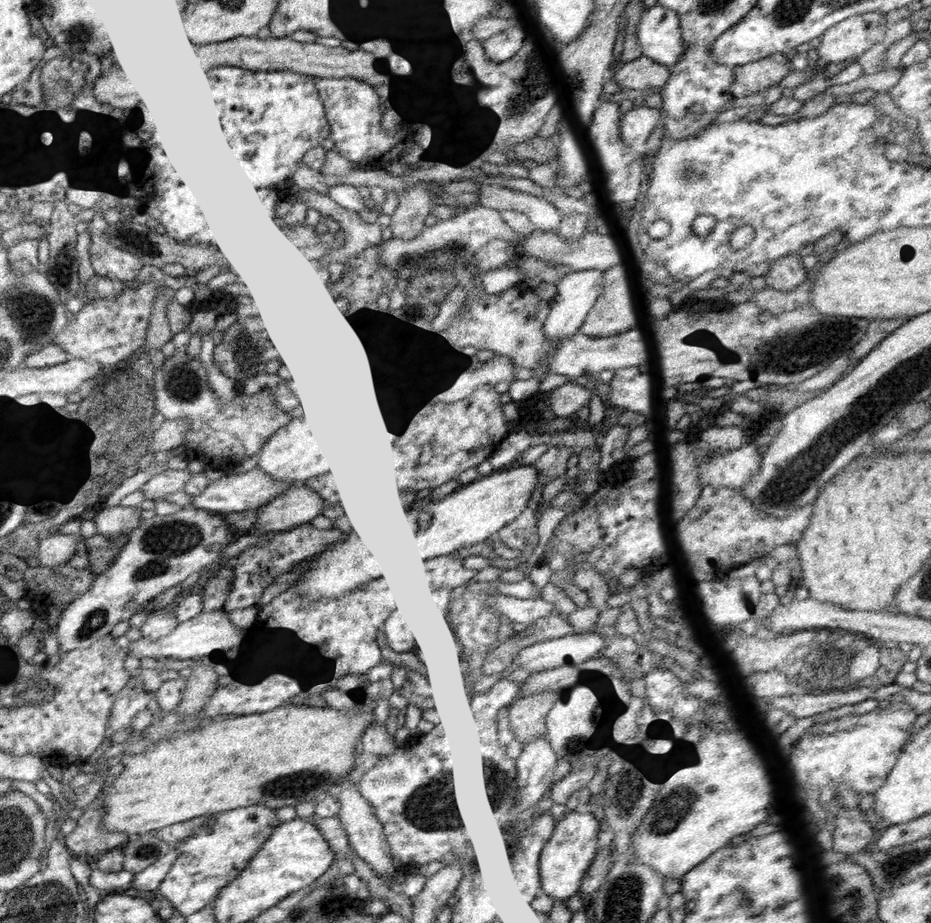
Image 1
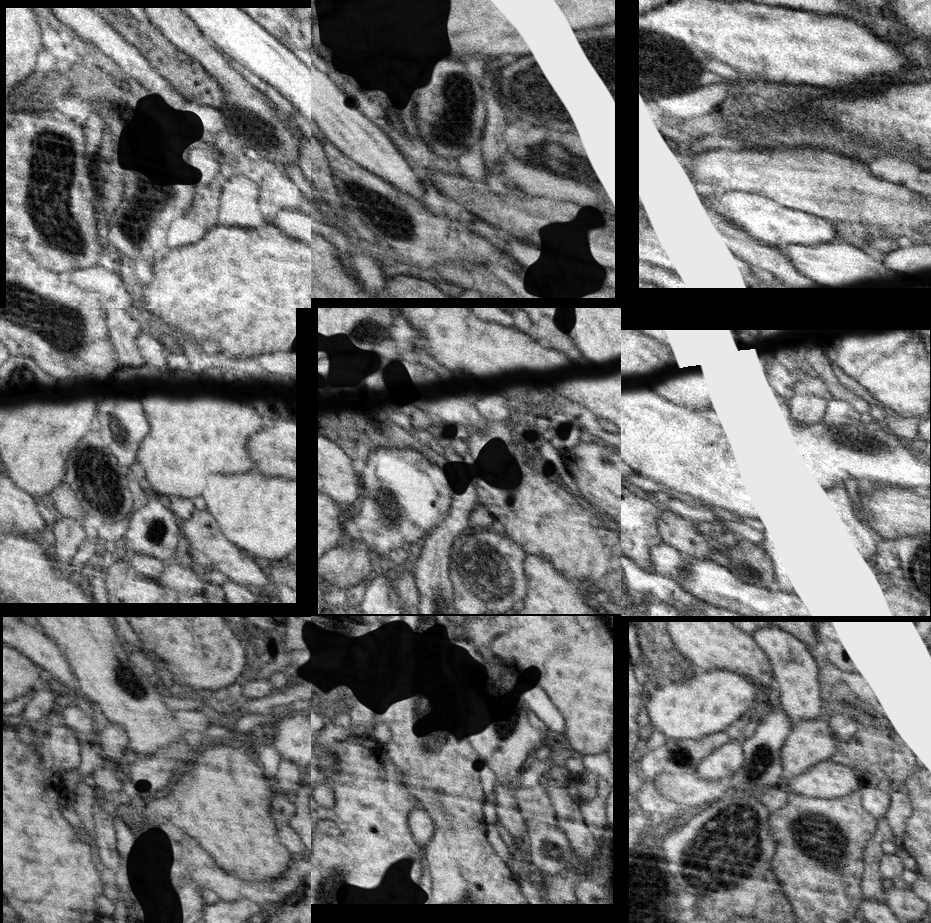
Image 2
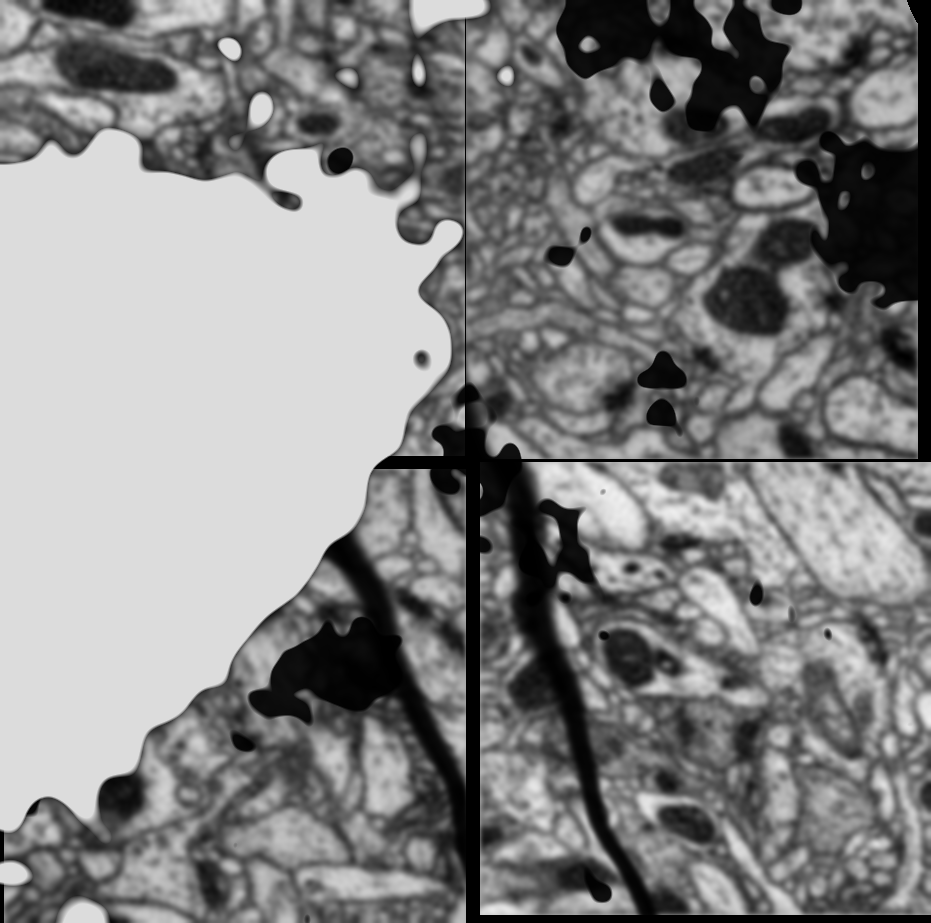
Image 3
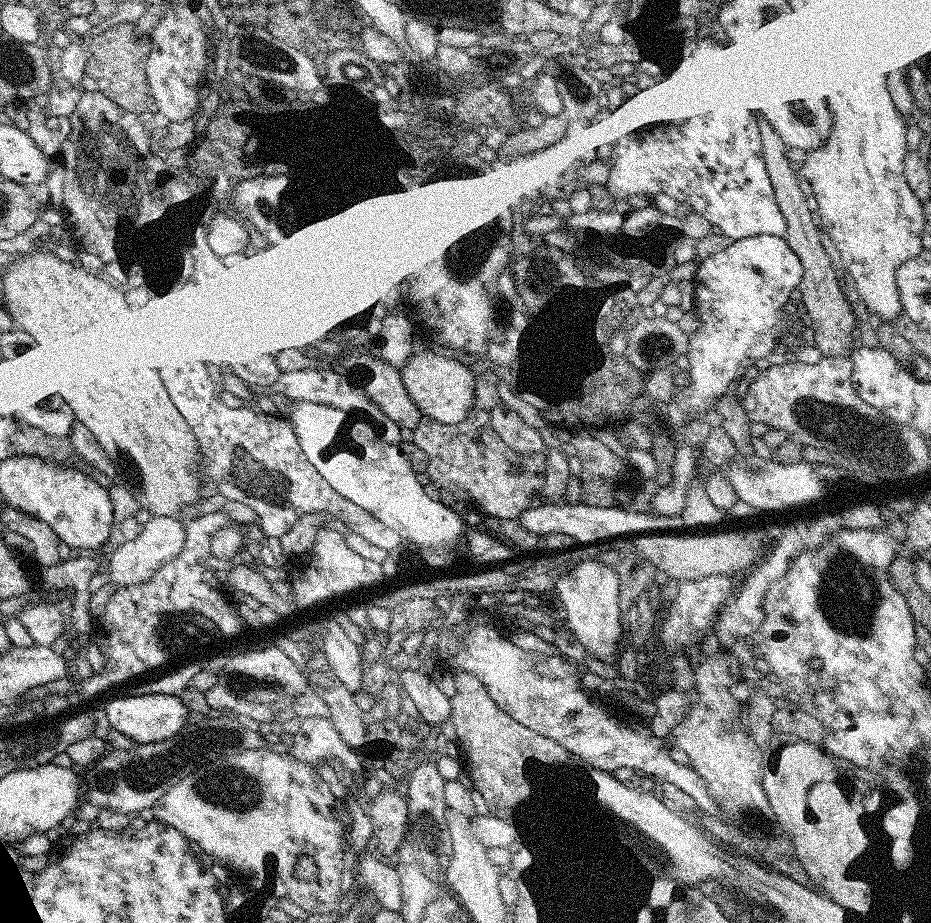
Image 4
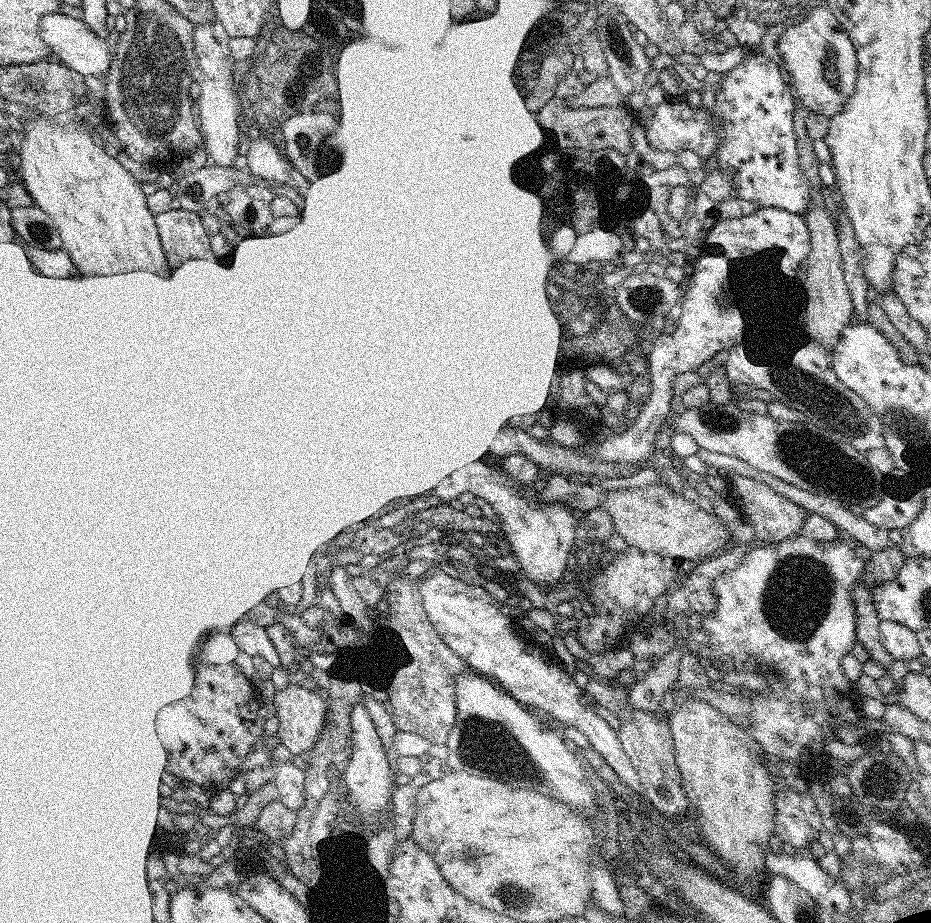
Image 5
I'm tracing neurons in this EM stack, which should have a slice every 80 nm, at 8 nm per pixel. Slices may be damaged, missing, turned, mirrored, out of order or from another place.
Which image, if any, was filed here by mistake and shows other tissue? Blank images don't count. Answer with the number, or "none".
2

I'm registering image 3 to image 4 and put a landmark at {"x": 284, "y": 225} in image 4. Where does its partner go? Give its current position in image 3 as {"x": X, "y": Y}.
{"x": 642, "y": 650}

